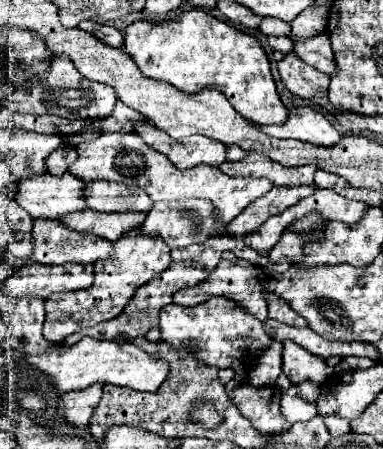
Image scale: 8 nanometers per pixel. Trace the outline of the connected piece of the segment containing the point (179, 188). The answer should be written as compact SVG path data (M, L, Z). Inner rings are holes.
M102 134L90 142L82 142L76 146L78 160L70 166L70 172L78 178L90 180L114 180L124 184L140 186L154 202L160 200L184 200L184 198L208 198L220 212L222 220L234 220L250 202L264 196L272 184L268 180L254 178L230 178L224 176L214 166L198 166L192 170L178 170L164 154L150 148L142 136L132 134Z

